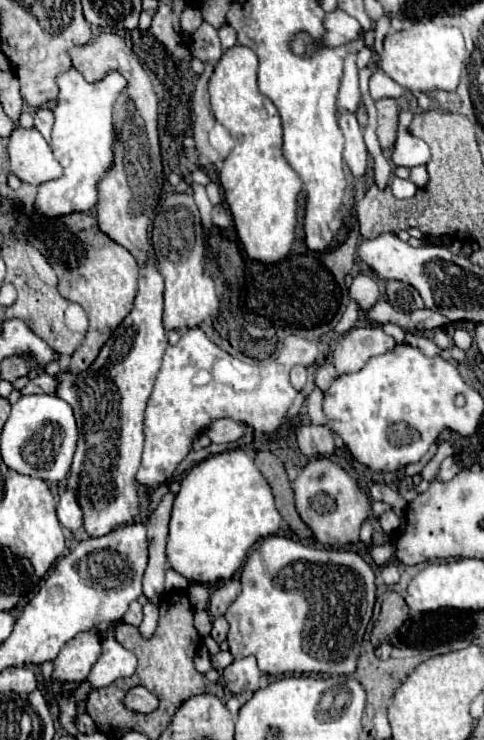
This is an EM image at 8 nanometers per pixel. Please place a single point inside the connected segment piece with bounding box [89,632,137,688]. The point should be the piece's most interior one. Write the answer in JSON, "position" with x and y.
{"position":[115,662]}

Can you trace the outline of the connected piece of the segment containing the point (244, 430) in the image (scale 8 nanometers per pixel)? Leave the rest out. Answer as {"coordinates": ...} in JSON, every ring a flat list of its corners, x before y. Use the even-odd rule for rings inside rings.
{"coordinates":[[219,418,219,420,213,420,211,424,207,424,205,434,209,436,209,440,213,444,229,444,229,442,237,442,243,436,247,436,249,426,243,422,237,422,233,418]]}

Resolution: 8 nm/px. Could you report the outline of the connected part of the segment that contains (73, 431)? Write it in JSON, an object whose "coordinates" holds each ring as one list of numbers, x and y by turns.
{"coordinates":[[53,394,21,396,13,406,1,434,1,456,3,462,25,476,59,482,67,478,71,460,77,446,77,424,73,408]]}

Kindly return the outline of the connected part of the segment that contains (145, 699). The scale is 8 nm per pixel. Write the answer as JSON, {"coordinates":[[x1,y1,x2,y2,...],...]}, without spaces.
{"coordinates":[[135,686,131,688,125,698,123,698,125,708,129,708,131,712,139,712,139,714,149,714,159,706,159,700,143,686]]}

